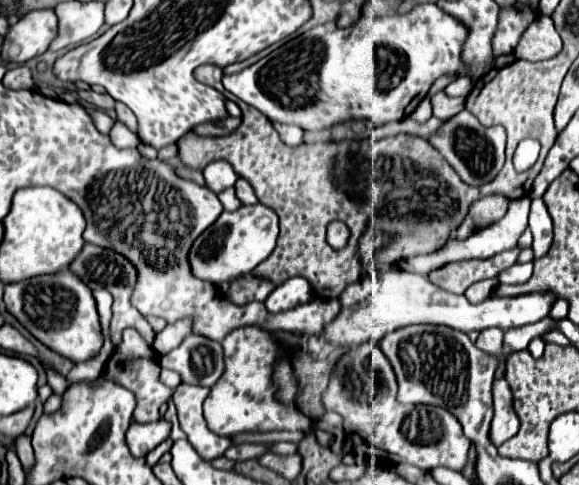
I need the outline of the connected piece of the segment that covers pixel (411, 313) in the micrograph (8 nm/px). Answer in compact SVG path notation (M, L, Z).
M366 231L366 235L360 241L360 257L366 263L366 267L384 271L380 275L380 293L354 305L348 309L342 309L338 317L326 325L324 337L336 347L336 345L348 345L348 343L378 343L386 333L392 333L400 327L408 325L446 325L452 329L458 329L462 333L470 331L482 331L488 327L500 327L502 331L508 331L512 327L522 327L528 323L536 323L544 319L550 313L550 307L556 303L554 293L538 291L538 293L526 293L516 297L490 297L480 305L472 305L466 301L464 295L448 293L434 283L428 281L426 275L406 275L392 271L390 265L380 265L374 259L374 253L386 243L388 239L384 233L378 231Z

